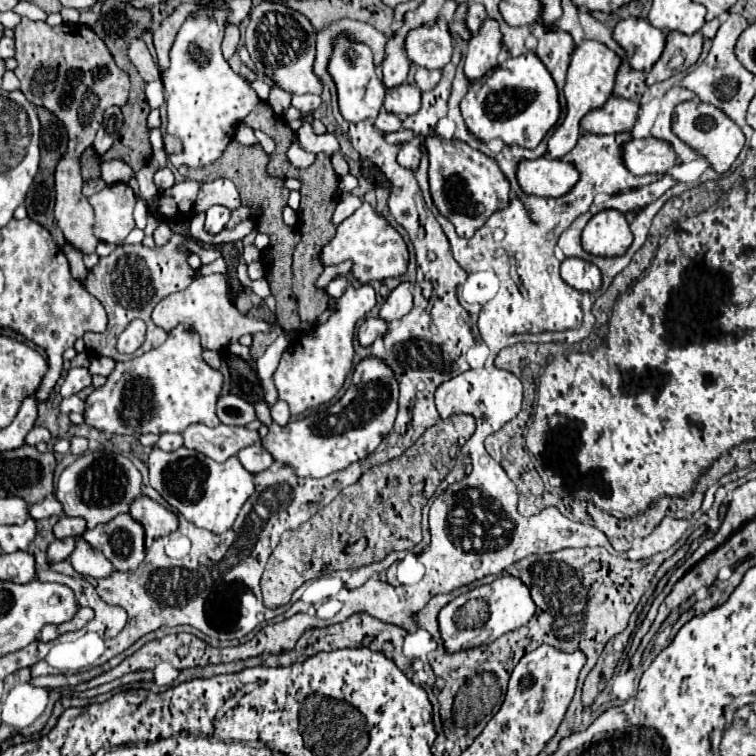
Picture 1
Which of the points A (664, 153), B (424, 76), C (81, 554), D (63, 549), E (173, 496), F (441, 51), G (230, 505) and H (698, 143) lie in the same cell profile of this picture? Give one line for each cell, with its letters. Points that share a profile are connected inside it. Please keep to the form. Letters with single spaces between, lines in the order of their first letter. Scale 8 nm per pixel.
A
B
C
D
E G
F
H

